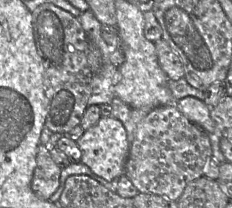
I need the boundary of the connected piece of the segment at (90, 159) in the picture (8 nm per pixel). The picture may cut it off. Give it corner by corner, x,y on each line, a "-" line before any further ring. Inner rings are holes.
102,116
94,126
84,131
77,144
82,152
81,163
88,166
94,174
107,181
118,179
124,174
130,143
127,139
127,131
120,120

